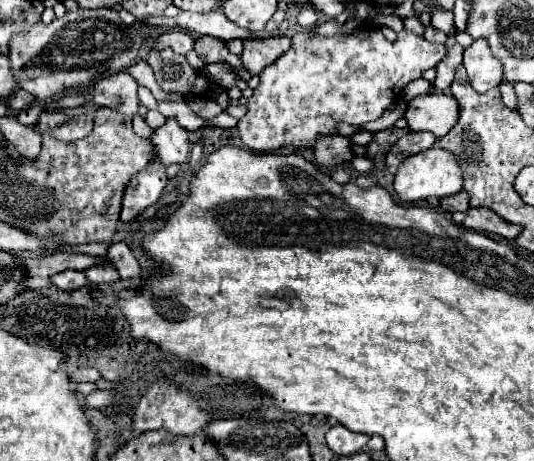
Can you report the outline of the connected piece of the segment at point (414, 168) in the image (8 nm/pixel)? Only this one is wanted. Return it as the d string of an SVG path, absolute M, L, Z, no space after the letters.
M434 145L426 151L412 155L412 157L406 157L396 171L394 191L406 203L412 203L418 199L428 199L432 195L446 197L446 195L454 195L454 193L462 191L462 169L458 167L456 155L452 155L452 151L446 151L438 145Z

